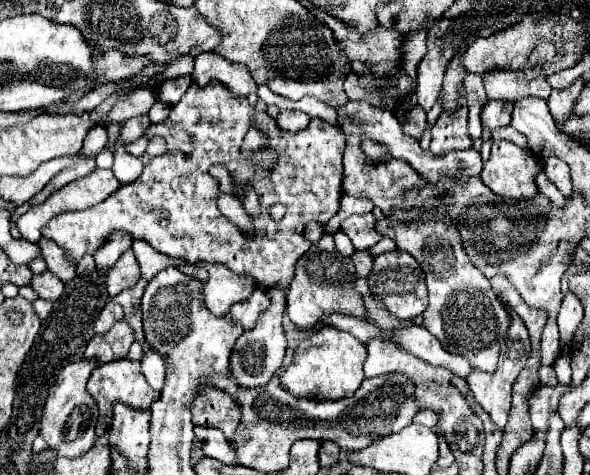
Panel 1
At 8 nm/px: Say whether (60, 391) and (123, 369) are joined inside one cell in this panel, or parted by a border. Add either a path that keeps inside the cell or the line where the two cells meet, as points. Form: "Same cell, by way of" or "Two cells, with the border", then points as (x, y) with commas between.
Two cells, with the border (97, 438), (96, 429), (99, 411), (98, 407), (96, 407), (95, 399), (87, 390), (87, 382), (91, 377), (91, 372), (98, 365)

